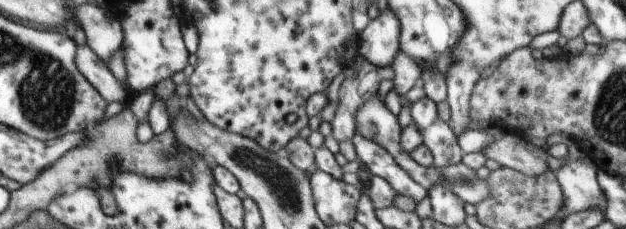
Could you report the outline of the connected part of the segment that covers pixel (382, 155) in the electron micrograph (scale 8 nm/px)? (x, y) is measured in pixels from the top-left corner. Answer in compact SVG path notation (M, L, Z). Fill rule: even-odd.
M355 133L352 141L360 163L372 174L384 179L397 195L409 197L415 203L420 203L424 197L427 197L427 190L399 167L394 157L380 145L364 139L360 133Z

